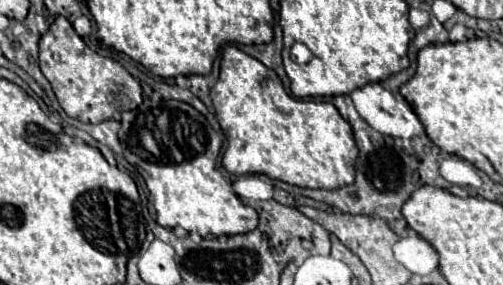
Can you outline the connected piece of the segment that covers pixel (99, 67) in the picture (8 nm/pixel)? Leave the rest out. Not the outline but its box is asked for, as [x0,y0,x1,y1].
[39,16,141,124]

